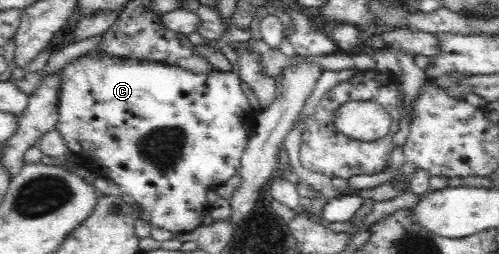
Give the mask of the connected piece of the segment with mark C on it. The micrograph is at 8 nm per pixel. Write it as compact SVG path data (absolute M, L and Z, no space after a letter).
M96 50L66 64L66 67L58 74L61 74L61 86L57 105L58 121L54 130L60 133L60 137L64 139L69 150L81 158L87 175L114 181L123 194L131 196L139 206L148 210L151 214L148 220L150 226L180 233L194 230L196 226L202 225L202 218L204 218L204 214L208 212L210 206L207 201L210 188L218 188L226 180L235 176L239 170L244 148L246 142L248 142L248 134L254 128L258 114L251 107L246 94L242 92L238 74L218 70L214 70L210 74L190 73L190 71L166 63L118 58L106 53L96 53Z

